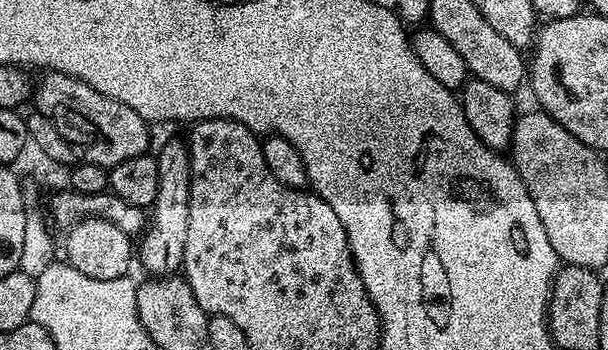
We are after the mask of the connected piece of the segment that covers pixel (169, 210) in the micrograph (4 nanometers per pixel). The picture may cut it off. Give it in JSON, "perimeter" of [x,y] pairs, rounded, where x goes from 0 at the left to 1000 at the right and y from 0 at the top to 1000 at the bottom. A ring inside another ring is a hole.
{"perimeter":[[[298,397],[275,400],[255,446],[258,463],[258,566],[245,597],[242,649],[225,697],[225,743],[250,791],[278,789],[296,774],[304,714],[304,669],[311,657],[311,566],[314,563],[314,454]]]}

